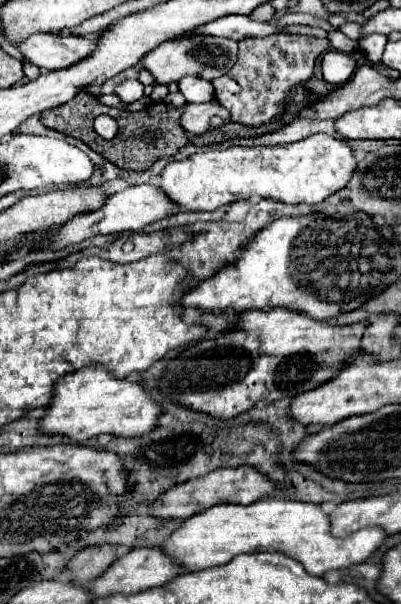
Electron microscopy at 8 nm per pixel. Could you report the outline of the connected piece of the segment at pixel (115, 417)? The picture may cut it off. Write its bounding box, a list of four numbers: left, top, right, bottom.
[38,366,160,444]

